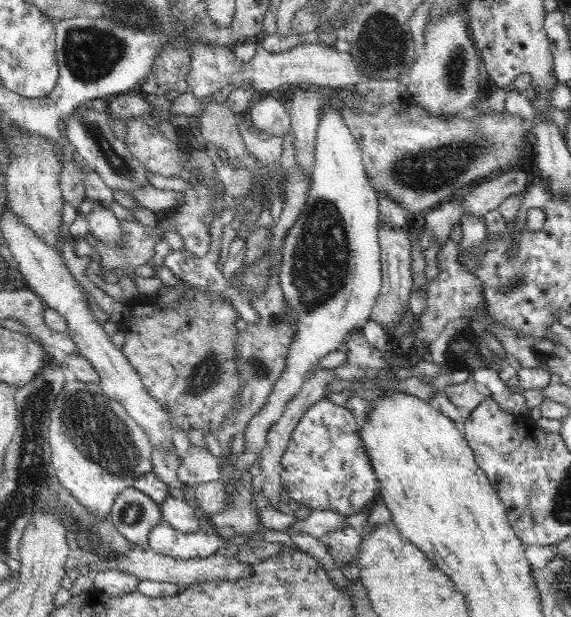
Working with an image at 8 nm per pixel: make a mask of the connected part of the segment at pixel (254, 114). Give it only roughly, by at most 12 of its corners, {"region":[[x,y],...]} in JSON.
{"region":[[276,92],[259,93],[248,110],[261,135],[284,137],[290,113]]}

